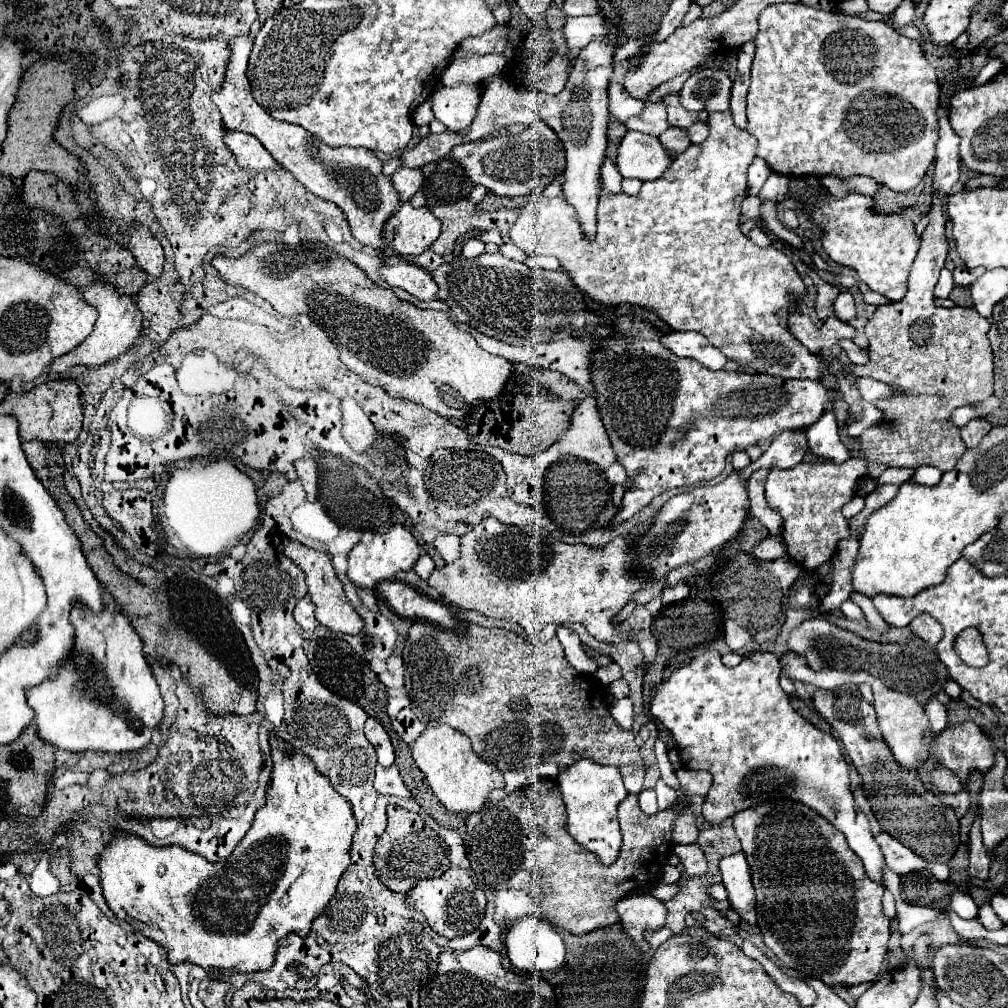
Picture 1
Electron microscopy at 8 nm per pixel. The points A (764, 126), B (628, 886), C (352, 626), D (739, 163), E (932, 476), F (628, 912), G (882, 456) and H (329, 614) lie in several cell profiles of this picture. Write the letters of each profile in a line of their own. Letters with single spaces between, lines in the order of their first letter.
A
B
C H
D
E
F
G

